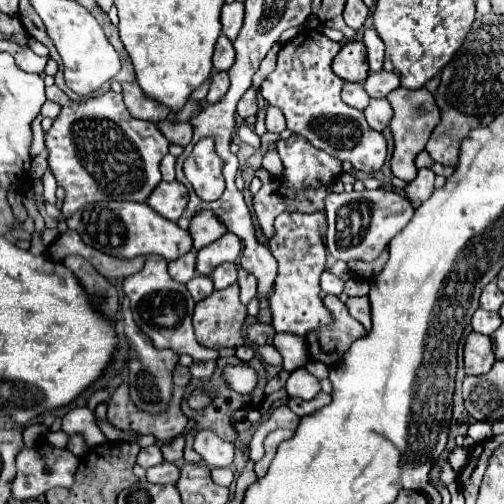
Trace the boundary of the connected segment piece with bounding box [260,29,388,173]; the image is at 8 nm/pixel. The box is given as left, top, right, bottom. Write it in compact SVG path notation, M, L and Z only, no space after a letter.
M302 29L292 41L282 45L278 65L264 79L260 93L268 105L282 109L290 131L306 137L314 147L326 151L328 155L340 161L350 161L354 169L372 173L386 161L386 139L382 133L366 125L362 111L348 107L340 99L344 81L330 67L340 47L340 43L328 39L316 29Z

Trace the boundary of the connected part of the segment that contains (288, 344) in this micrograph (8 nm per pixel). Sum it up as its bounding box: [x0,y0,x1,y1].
[274,335,308,371]

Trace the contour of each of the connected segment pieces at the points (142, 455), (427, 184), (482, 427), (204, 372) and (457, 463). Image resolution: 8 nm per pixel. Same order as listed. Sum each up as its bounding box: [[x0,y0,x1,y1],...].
[[136,445,164,469],[406,169,434,201],[468,421,492,443],[190,363,216,379],[448,447,468,471]]

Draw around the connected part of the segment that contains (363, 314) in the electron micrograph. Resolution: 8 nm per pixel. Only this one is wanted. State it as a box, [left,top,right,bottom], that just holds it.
[346,297,372,331]

